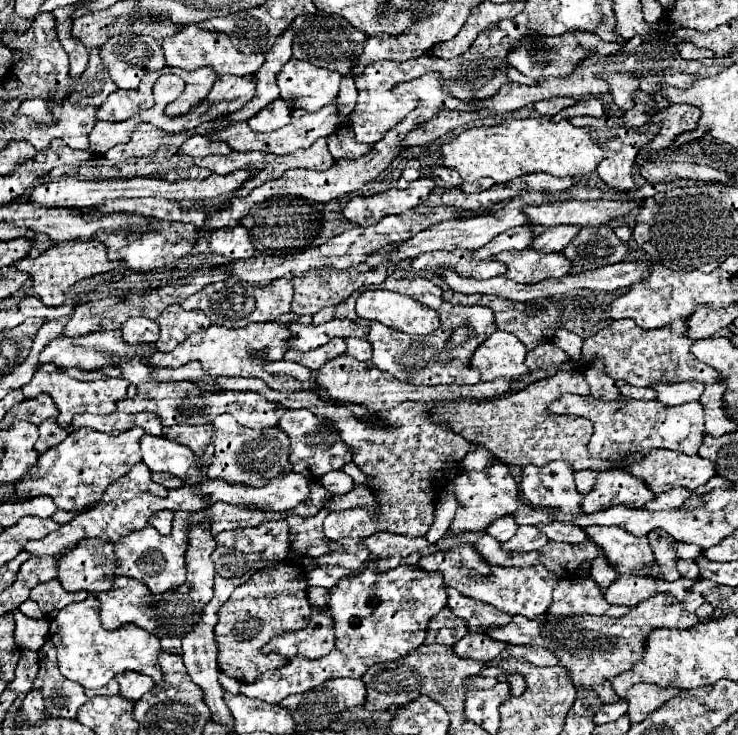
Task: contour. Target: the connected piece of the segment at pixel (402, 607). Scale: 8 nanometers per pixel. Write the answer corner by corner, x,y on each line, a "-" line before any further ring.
375,532
373,536
365,538
363,544
373,556
401,554
403,564
385,574
375,572
375,564
369,564
365,572
341,580
335,588
331,588
329,610
333,612
337,630
335,648
317,660
295,656
279,670
261,674
253,684
243,684
241,694
265,700
269,704
279,704
283,698
291,694
303,694
331,678
361,678
369,666
397,660
423,644
429,630
429,620
447,606
447,592
441,574
421,572
417,566
409,566
407,558
415,550
421,550
423,556
437,552
437,546
429,546
427,538
423,536
407,538
393,532

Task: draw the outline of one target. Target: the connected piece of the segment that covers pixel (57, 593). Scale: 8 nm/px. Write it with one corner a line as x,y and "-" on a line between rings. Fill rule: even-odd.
59,580
37,584
31,592
31,600
35,600
39,604
39,608
45,616
55,616
69,602
79,602
83,598
85,598
85,592
75,592
75,594
69,594
69,598
65,598
65,590

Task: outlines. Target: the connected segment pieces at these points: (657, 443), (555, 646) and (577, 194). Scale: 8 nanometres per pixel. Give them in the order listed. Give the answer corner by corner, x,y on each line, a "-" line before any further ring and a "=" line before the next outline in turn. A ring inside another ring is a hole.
563,394
549,406
549,414
555,416
583,416
593,422
595,432
589,442
589,452
593,458
609,460
611,454
619,456
623,452
649,452
653,448
677,450
681,454
697,454
703,436
703,408
699,402
689,402
681,406
665,406
659,400
613,400
601,402
591,396
=
657,594
651,596
629,610
627,616
609,618
609,616
567,616
567,618
553,618
549,614
537,616
533,620
523,616
513,616
507,626
495,628
489,632
493,640
505,644
537,644
545,646
559,658
559,666
569,670
571,682
577,690
593,690
603,704
613,704
619,700
617,692
611,688
611,678
619,676
633,668
633,664
643,654
645,638
655,628
691,628
699,622
695,614
683,610
675,596
671,594
=
579,186
579,188
573,188
573,190
565,190
565,192
555,192
555,194
543,194
543,192
521,192
521,196
515,196
509,204
505,204
503,208
499,208
497,212
491,212
489,216
479,216
479,218
473,218
473,220
447,220
447,222
441,222
437,224
437,228
429,228
429,230
423,230
419,234
415,234
411,240
399,244
395,250
389,252
387,260
389,264
401,264
405,260
411,260
419,254
425,254
425,252
435,252
435,250
445,250
445,252
453,252
457,248
467,248
467,250
477,250
481,246
485,246
487,242
491,242
497,234
513,228
513,226
523,226
525,224
525,216
521,216
521,208
525,204
543,204
543,202
549,202
549,200
571,200
571,198
577,198
577,200
587,200
587,198
607,198
607,200
617,200
617,194
615,192
603,192
603,190
595,190
595,188
589,188
589,186

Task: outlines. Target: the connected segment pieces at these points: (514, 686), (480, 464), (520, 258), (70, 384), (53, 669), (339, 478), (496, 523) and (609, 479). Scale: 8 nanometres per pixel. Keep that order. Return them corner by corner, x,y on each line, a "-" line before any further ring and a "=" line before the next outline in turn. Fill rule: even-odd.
511,674
509,676
509,686
511,686
511,692
513,692
513,696
521,696
523,692
525,692
525,688
527,688
527,684
525,684
525,678
521,676
521,674
=
475,446
475,450
471,450
471,452
463,458
463,464
465,464
465,470
471,472
471,470
485,470
491,460
495,460
495,458
491,458
485,448
=
509,250
495,254
493,260
499,260
507,266
505,276
519,284
537,284
545,278
561,278
569,272
569,260
561,252
529,252
527,250
=
43,364
35,372
33,380
29,384
25,384
21,390
23,390
25,398
35,398
41,392
49,392
53,396
57,408
59,408
59,414
61,414
61,416
57,416
57,424
61,428
65,428
67,432
71,432
71,422
73,422
75,414
83,414
83,412
113,414
117,410
115,404
119,400
125,400
127,386
129,386
129,382
125,378
107,378
107,380
97,380
97,382
79,382
79,380
73,380
67,374
63,374
55,364
=
51,642
39,650
39,674
33,690
39,690
45,698
43,718
75,718
79,706
87,702
85,688
61,676
57,668
57,650
=
329,472
329,476
323,476
319,480
321,486
325,486
331,494
345,494
345,492
351,492
355,482
353,478
349,478
345,472
=
503,516
503,518
493,520
493,524
489,524
487,534
491,534
491,536
493,536
495,540
499,540
499,542
507,542
507,540
513,536
515,530
517,530
517,524
513,524
513,518
=
609,470
599,472
597,484
593,492
583,496
583,512
599,512
603,508
611,506
627,506
627,508
643,508
649,500
653,500
655,494
645,488
643,480
637,480
635,476
629,476
623,470

